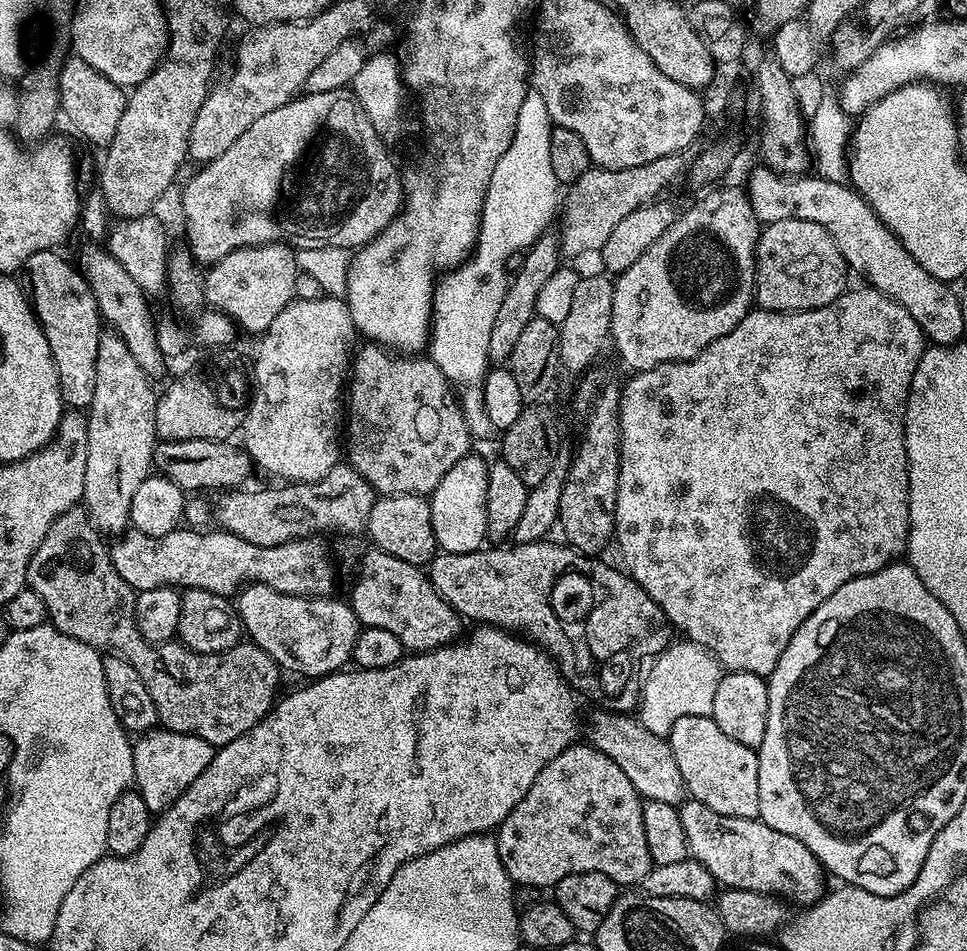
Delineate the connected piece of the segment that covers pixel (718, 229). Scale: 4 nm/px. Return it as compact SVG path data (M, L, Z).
M720 188L717 192L702 197L693 208L688 209L685 213L682 212L666 230L666 234L662 234L662 238L654 246L650 246L650 250L646 250L646 254L642 254L642 258L638 258L638 262L634 262L634 266L630 266L624 272L619 273L614 280L612 319L615 323L612 325L610 340L613 345L616 343L616 352L624 359L625 366L632 368L633 373L637 373L656 368L659 364L673 364L683 360L692 360L698 354L702 354L702 350L706 350L706 346L710 346L718 338L730 334L730 330L734 330L734 326L738 326L738 322L742 322L742 318L748 315L754 304L756 243L761 231L762 225L752 212L752 207L748 205L747 195L741 189L739 192L736 188Z

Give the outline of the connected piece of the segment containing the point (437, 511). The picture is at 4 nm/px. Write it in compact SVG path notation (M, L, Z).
M469 454L463 456L438 482L430 494L430 518L434 538L440 552L470 554L481 551L486 544L486 486L488 485L487 459Z

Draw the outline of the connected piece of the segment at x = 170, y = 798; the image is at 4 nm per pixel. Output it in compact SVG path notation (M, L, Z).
M160 726L145 732L132 745L134 754L134 788L152 814L167 810L177 798L210 766L214 755L214 746L197 736L171 732Z

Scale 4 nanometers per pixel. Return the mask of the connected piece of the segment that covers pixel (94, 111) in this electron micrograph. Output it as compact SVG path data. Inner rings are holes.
M69 55L60 68L60 111L63 119L72 123L72 128L84 140L92 144L106 146L118 130L122 110L126 103L125 89L119 88L110 78L98 74L92 66L86 66L75 56Z

